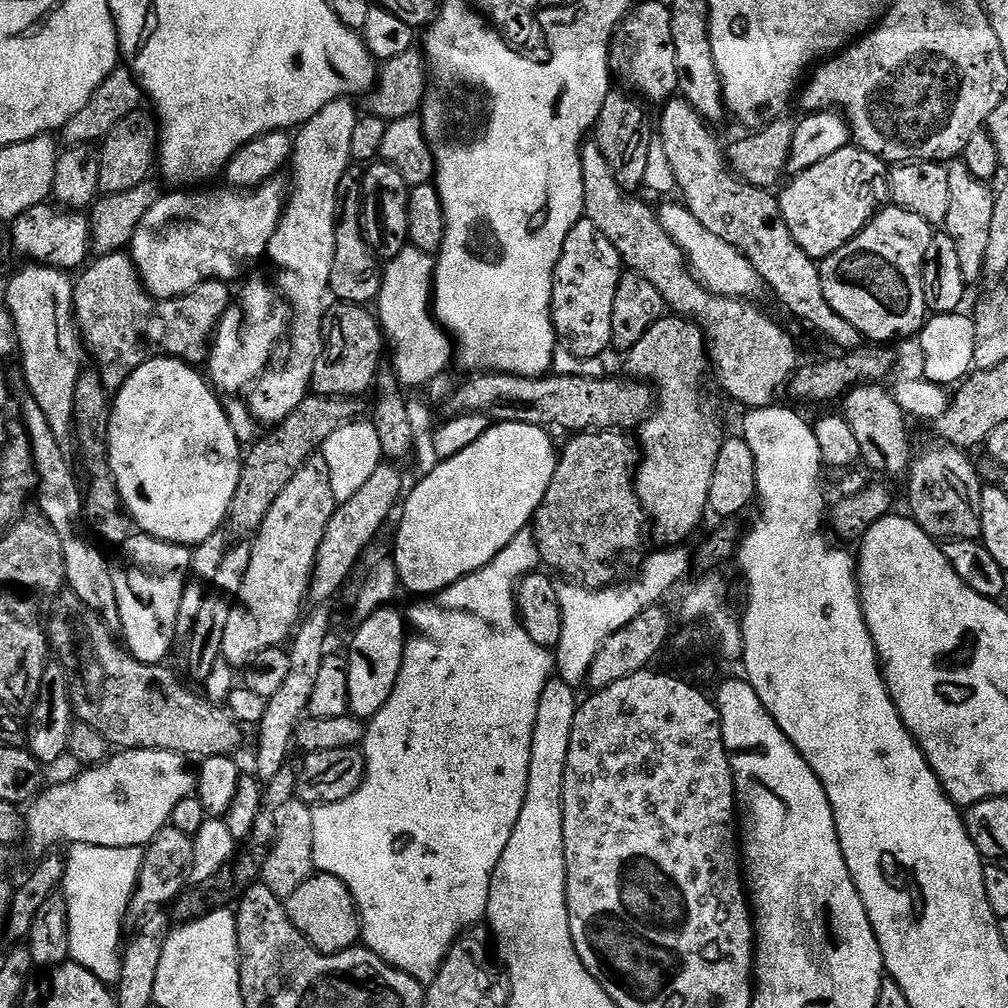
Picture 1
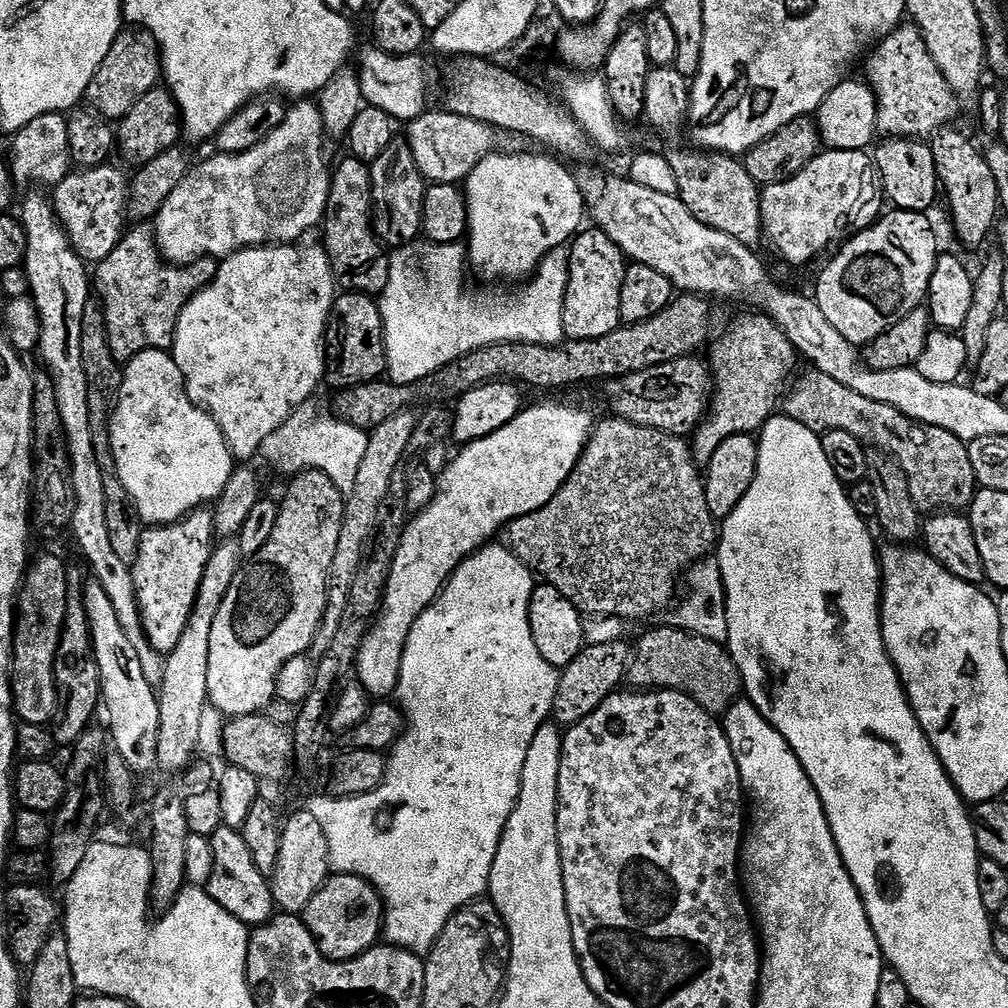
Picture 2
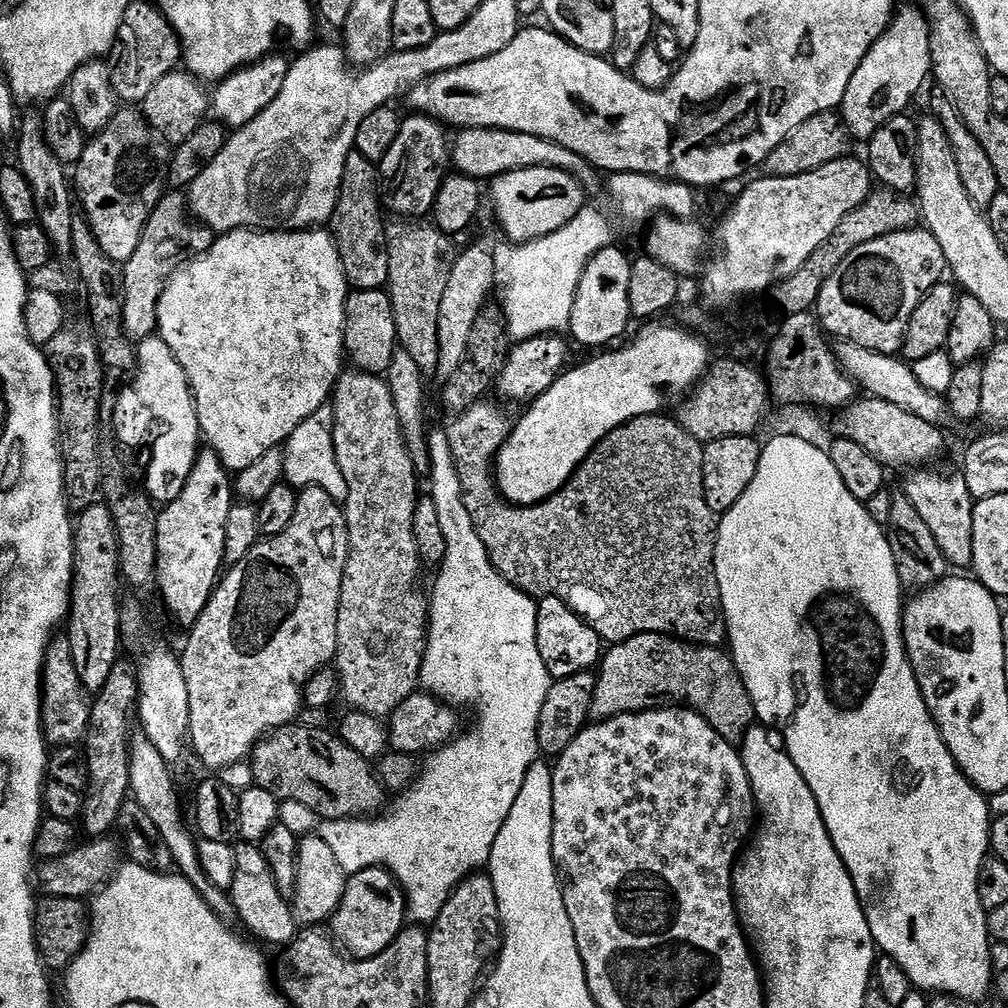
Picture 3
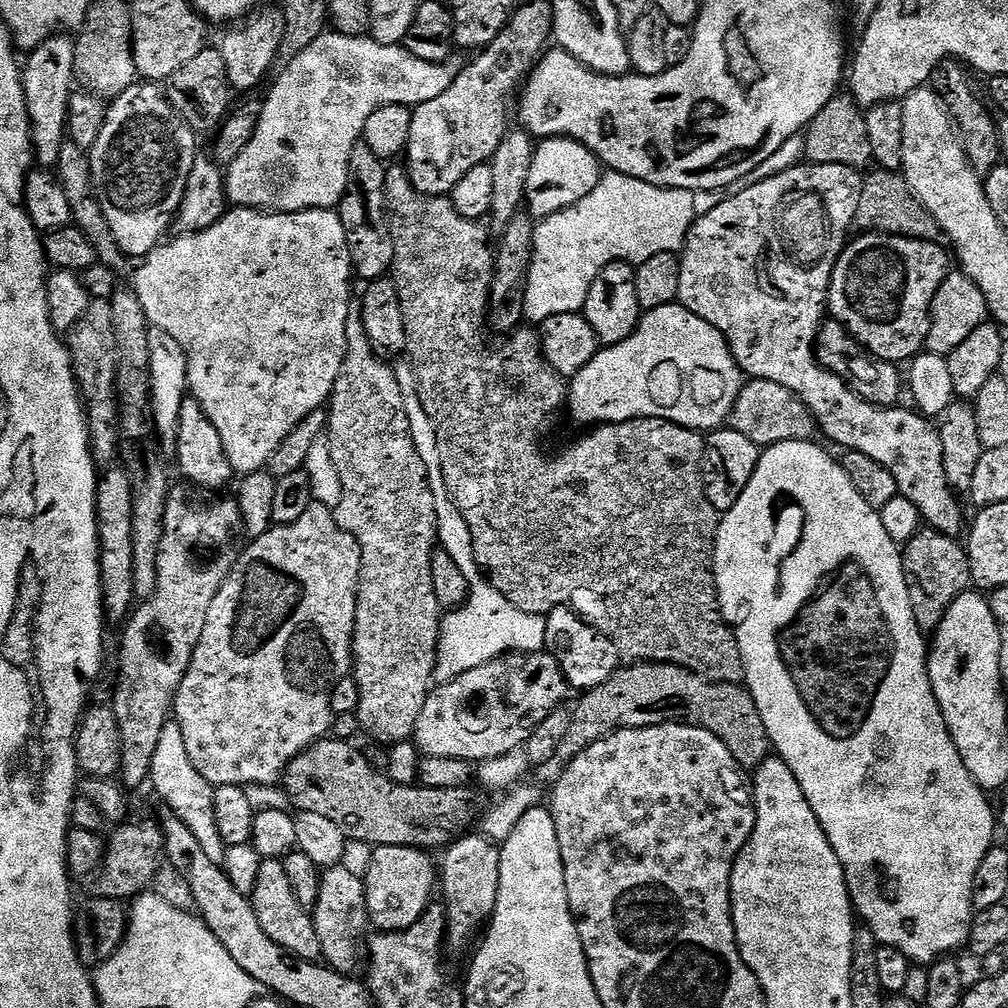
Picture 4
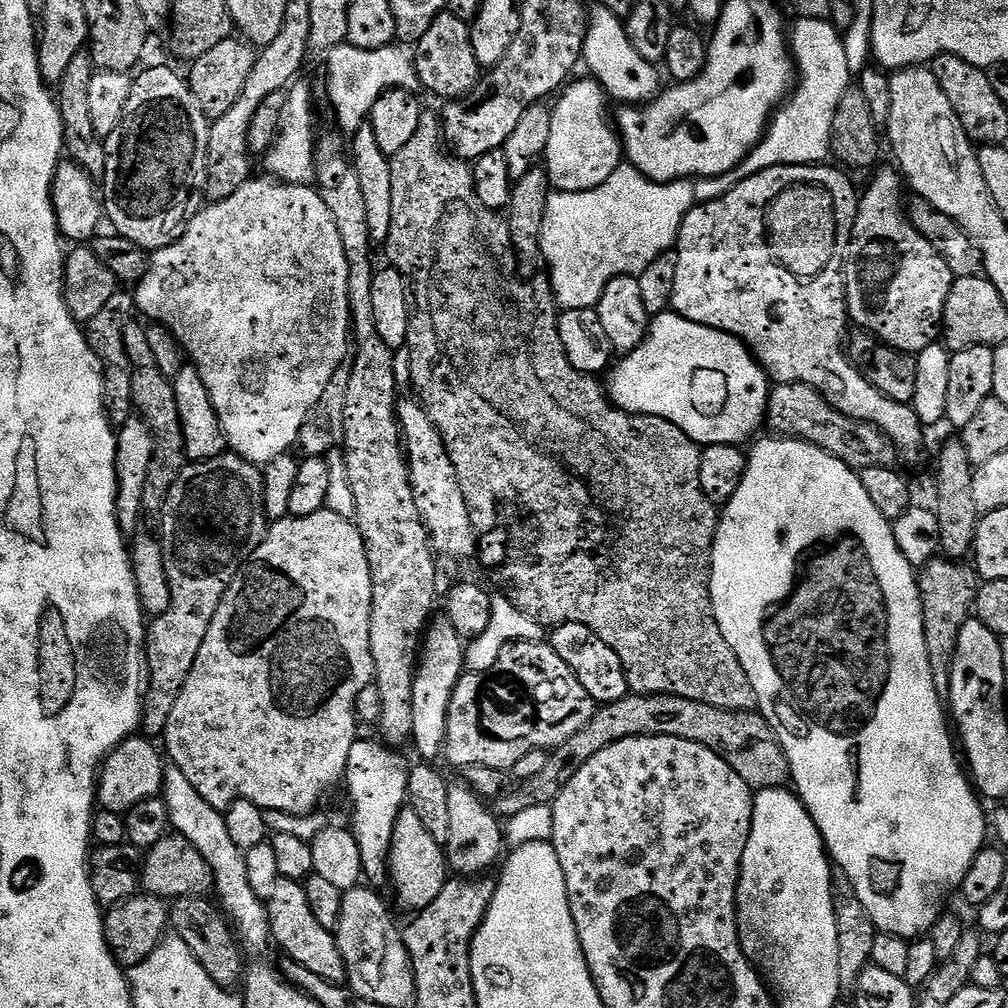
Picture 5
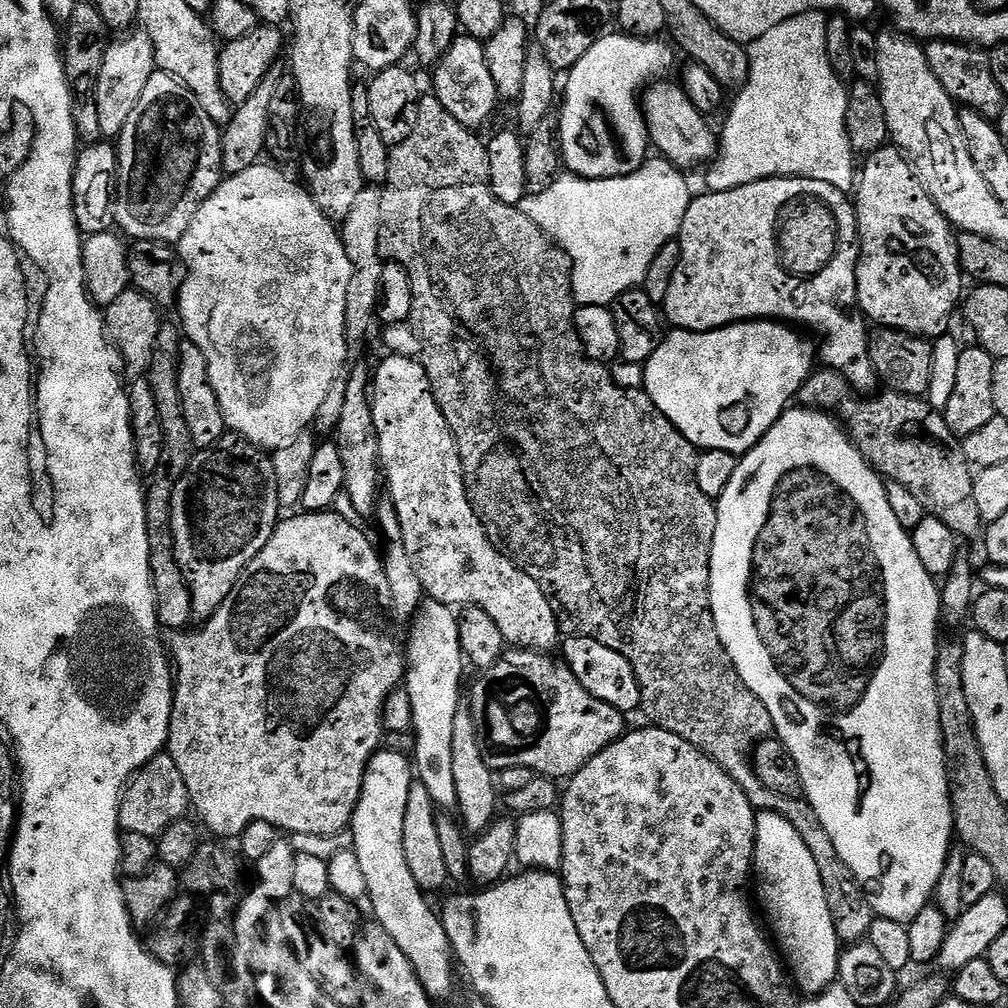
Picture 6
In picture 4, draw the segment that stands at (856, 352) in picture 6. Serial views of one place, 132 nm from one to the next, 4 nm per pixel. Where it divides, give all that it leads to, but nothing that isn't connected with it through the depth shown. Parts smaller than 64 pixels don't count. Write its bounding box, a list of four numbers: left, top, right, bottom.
[679,162,966,538]

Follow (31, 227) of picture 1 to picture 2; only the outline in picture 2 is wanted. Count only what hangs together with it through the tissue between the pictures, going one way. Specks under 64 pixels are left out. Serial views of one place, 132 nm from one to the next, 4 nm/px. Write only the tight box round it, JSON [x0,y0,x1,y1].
[51,163,130,265]

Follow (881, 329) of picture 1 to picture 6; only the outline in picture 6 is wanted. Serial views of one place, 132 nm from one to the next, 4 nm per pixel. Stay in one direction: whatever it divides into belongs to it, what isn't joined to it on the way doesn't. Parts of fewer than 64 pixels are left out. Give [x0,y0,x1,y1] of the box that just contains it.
[854,147,966,338]

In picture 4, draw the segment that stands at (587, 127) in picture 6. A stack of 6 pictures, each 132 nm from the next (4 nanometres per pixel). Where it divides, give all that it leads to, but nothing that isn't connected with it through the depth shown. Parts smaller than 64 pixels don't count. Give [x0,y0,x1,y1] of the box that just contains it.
[524,136,601,218]

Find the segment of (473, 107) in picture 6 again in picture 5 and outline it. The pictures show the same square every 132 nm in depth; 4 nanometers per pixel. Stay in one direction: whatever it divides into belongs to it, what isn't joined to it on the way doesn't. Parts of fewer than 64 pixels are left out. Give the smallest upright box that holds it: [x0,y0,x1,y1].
[414,10,482,101]

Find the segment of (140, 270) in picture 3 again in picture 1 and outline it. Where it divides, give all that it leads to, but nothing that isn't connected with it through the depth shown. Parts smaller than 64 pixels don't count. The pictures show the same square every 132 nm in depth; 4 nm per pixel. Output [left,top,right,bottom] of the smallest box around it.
[74,252,234,390]

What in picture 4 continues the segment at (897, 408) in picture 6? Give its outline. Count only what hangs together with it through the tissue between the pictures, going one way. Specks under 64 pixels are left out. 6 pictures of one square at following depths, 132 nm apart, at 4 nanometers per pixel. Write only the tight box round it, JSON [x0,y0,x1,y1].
[726,379,818,450]

